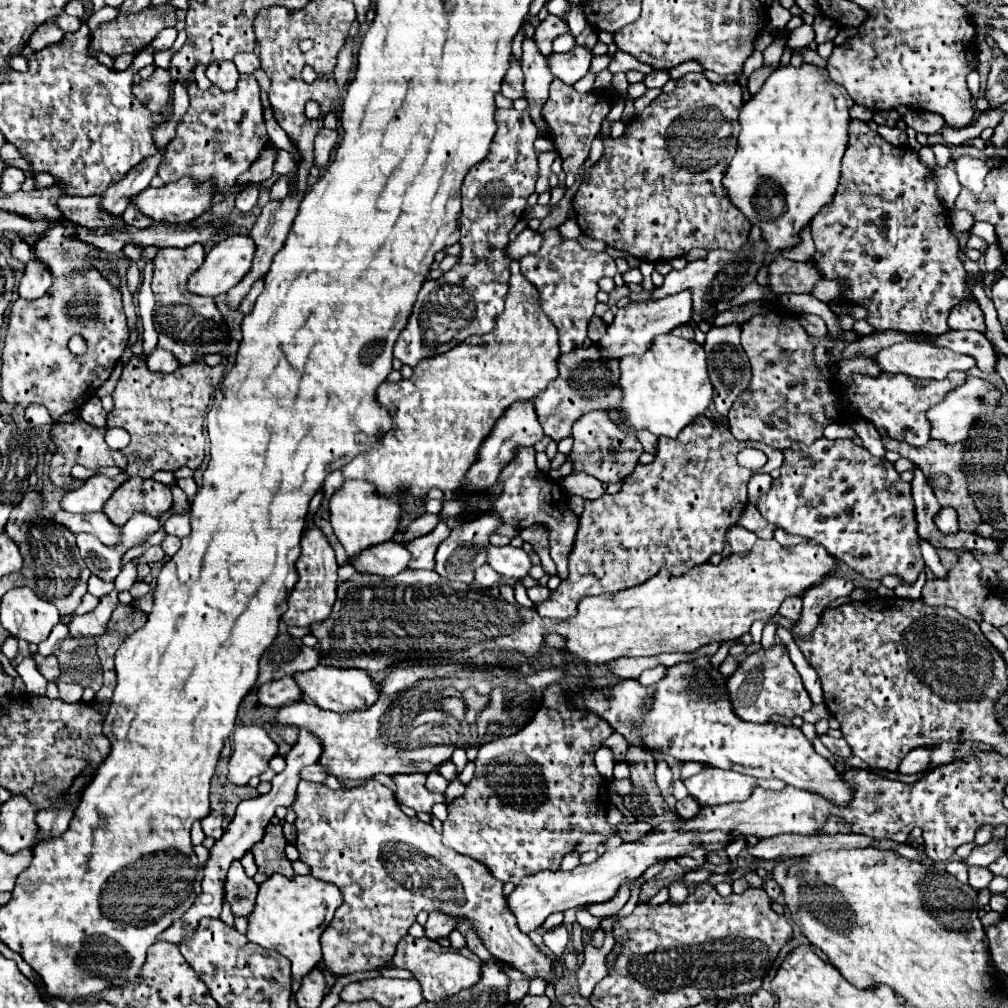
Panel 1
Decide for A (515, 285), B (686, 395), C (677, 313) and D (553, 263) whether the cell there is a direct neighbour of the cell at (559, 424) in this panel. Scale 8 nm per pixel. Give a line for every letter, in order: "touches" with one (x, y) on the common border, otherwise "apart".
A: touches (552, 379)
B: touches (619, 386)
C: touches (603, 353)
D: touches (572, 349)

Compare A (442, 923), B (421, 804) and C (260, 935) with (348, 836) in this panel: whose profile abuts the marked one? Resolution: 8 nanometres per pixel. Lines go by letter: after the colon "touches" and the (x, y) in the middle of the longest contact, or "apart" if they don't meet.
A: touches (445, 912)
B: touches (394, 799)
C: touches (334, 913)

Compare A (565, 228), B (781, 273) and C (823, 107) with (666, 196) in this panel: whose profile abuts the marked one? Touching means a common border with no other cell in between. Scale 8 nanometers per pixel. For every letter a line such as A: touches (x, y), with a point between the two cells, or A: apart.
A: touches (578, 224)
B: apart
C: touches (727, 168)

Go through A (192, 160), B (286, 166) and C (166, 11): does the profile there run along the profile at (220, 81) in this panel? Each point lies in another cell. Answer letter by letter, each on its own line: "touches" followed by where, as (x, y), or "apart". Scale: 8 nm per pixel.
A: touches (229, 90)
B: apart
C: apart

